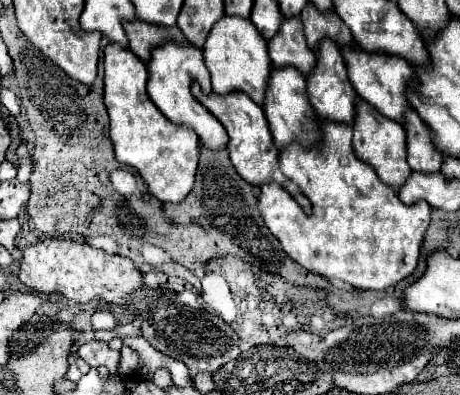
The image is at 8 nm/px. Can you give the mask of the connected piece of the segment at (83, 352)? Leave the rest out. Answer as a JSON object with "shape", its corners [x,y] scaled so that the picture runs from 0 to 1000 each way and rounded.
{"shape":[[[207,858],[198,868],[185,868],[172,878],[167,894],[193,929],[228,924],[241,954],[259,949],[259,889],[241,889],[228,863]]]}

